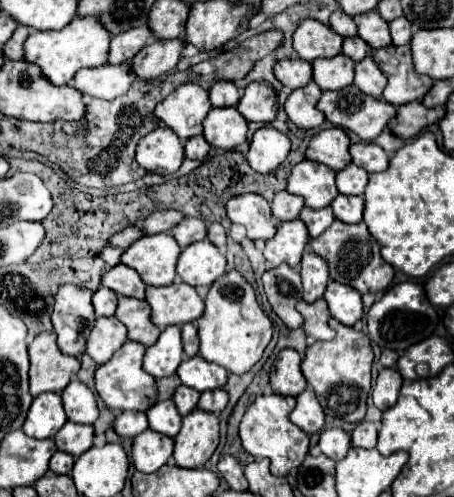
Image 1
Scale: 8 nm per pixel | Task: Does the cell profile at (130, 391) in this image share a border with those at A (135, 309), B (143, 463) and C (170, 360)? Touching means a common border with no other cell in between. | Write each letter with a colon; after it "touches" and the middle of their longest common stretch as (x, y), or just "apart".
A: touches (137, 341)
B: apart
C: touches (143, 366)

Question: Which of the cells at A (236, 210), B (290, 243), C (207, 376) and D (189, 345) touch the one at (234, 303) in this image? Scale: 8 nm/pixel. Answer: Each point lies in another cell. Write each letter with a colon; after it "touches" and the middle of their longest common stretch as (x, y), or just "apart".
A: apart
B: apart
C: touches (214, 363)
D: touches (197, 337)

